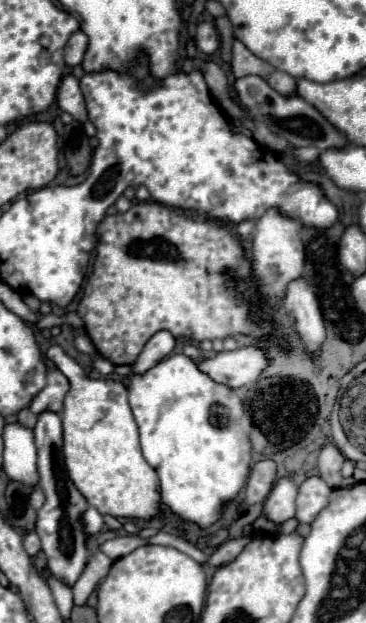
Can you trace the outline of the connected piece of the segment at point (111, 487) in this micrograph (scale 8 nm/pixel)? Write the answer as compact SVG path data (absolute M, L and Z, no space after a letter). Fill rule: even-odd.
M58 344L48 348L46 358L70 380L70 392L64 398L62 428L66 470L74 486L100 514L134 520L162 518L158 474L142 456L138 426L128 404L126 386L110 378L88 378Z

